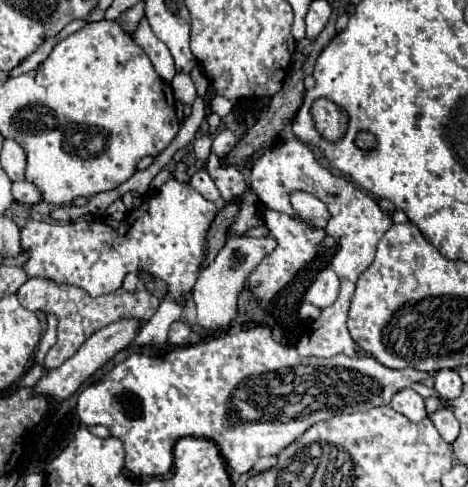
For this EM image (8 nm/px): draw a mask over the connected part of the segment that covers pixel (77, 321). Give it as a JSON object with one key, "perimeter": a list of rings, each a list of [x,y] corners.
{"perimeter":[[[30,278],[16,292],[16,298],[20,298],[20,304],[28,310],[52,312],[58,318],[56,343],[44,358],[46,368],[58,368],[60,364],[64,364],[68,358],[72,358],[72,354],[76,354],[76,350],[86,342],[90,334],[108,326],[114,320],[138,318],[142,324],[146,324],[156,314],[160,304],[160,300],[152,296],[142,284],[138,286],[136,292],[128,292],[120,288],[116,292],[108,292],[98,298],[92,298],[88,292],[80,290],[78,286],[56,286],[56,282],[48,282],[48,278]]]}

